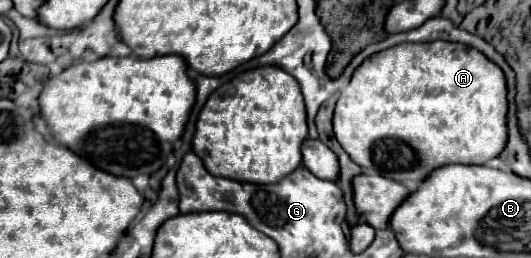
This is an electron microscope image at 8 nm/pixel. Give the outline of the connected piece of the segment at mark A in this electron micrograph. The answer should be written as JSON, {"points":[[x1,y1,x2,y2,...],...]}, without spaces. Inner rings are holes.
{"points":[[431,41,431,43,401,43,397,47,385,49,381,53,375,53,367,57,353,73,349,85,341,91,341,97,335,107,333,115,333,129,335,137,341,143,341,147,349,153,349,157,369,175,383,175,393,181,415,181,423,183,435,169,449,165,449,163,473,163,473,165,485,165,493,157,499,157,499,153,505,149,507,143,507,83,505,73,497,63,493,63,489,57,485,57,481,51,473,47,465,47,461,43,449,43,449,41]]}

